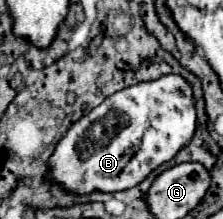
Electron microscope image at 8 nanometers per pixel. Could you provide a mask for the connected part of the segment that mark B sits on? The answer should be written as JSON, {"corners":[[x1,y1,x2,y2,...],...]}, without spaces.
{"corners":[[175,74,123,88,75,122,49,158,47,178,69,194,121,192,171,160,195,132,191,86]]}

